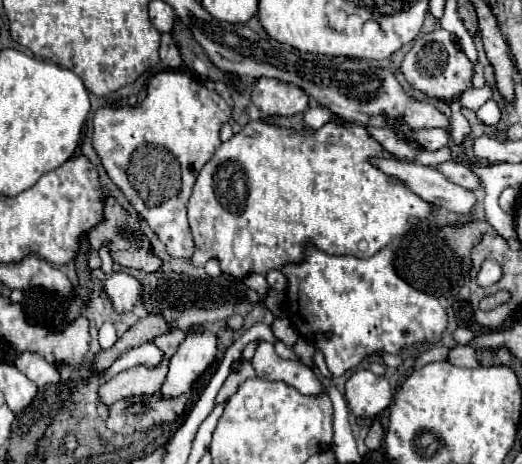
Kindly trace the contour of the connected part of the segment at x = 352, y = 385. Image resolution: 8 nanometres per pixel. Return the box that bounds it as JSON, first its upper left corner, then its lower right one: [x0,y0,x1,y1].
[345,370,391,418]

